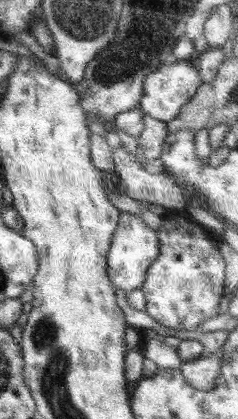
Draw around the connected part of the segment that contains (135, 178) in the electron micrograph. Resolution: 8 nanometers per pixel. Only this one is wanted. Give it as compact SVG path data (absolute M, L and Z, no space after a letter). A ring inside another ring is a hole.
M122 144L120 147L110 150L110 154L114 160L114 168L119 173L119 177L121 177L124 191L129 190L129 196L138 201L150 201L151 204L159 204L165 208L185 211L185 191L173 180L171 170L165 168L161 176L151 175L142 167L142 164L136 160L136 157L127 152L126 147L127 145Z

